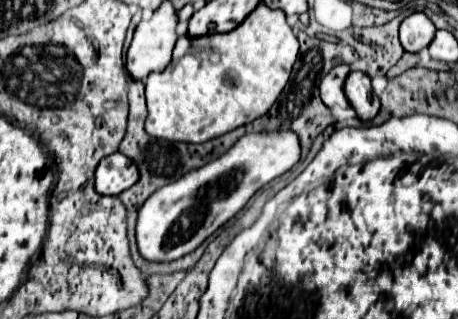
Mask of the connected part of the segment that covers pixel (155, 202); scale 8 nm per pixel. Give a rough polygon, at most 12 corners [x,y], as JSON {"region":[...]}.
{"region":[[294,131],[248,133],[154,191],[140,255],[168,263],[300,161]]}

